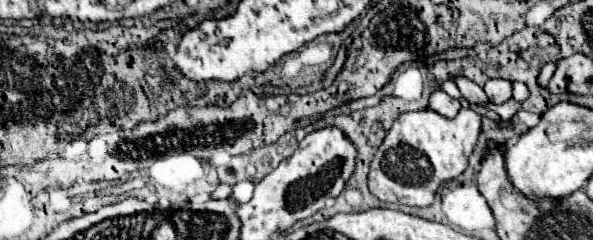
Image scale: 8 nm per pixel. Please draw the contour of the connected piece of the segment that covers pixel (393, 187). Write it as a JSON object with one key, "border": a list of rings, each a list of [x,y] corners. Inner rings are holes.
{"border":[[[432,109],[402,113],[394,121],[392,129],[388,131],[386,139],[382,141],[382,145],[378,147],[370,163],[370,173],[368,173],[370,193],[384,203],[402,203],[402,205],[412,205],[412,207],[432,205],[438,187],[450,179],[456,179],[468,167],[468,159],[478,143],[480,121],[482,117],[474,109],[462,109],[454,119],[444,119]]]}

